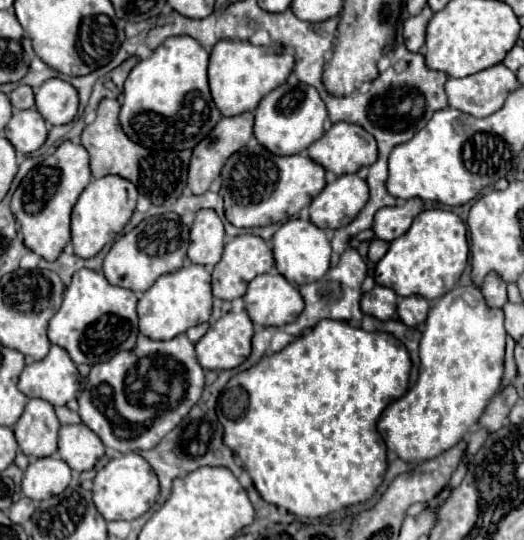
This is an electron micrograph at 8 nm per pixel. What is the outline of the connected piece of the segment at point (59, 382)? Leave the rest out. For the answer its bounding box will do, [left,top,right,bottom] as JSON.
[17,345,79,407]

